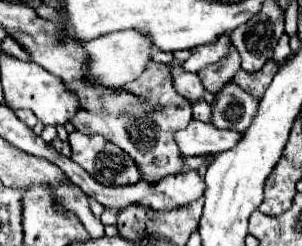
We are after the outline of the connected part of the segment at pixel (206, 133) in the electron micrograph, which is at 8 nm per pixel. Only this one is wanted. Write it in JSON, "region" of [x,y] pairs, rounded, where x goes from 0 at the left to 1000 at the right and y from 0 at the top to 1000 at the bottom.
{"region":[[[636,484],[616,524],[583,533],[576,565],[589,581],[603,638],[689,630],[689,622],[715,630],[768,606],[801,565],[801,541],[762,524],[722,524],[702,500]]]}

